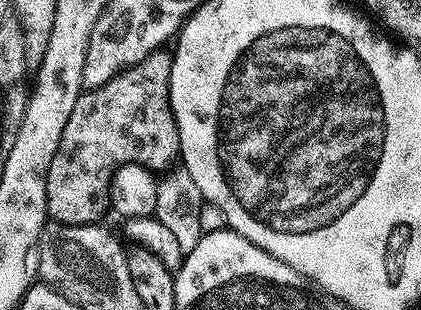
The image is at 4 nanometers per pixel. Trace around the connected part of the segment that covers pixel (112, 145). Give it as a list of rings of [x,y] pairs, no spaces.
[[[167,50],[149,54],[149,58],[117,74],[105,86],[85,90],[79,95],[73,114],[69,114],[69,122],[65,122],[57,154],[53,154],[47,175],[47,215],[56,225],[73,228],[99,224],[102,216],[109,212],[113,174],[123,164],[140,164],[159,174],[180,159],[179,135],[169,98],[171,57],[172,53]]]

